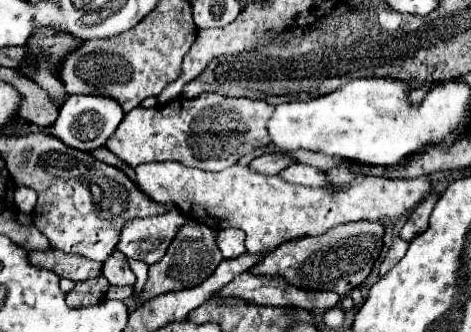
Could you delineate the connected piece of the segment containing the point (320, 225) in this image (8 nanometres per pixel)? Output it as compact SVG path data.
M174 161L144 163L144 165L136 167L136 177L138 177L140 189L148 197L152 197L158 203L172 203L176 209L186 213L188 219L202 221L202 223L210 225L214 231L228 229L228 227L242 229L246 233L246 251L250 255L274 251L278 245L282 245L290 239L298 239L298 237L306 237L306 235L320 235L322 231L328 231L330 227L340 225L340 223L350 223L350 221L360 221L360 219L368 219L368 221L394 219L398 215L404 215L414 205L418 205L418 201L430 193L430 178L428 176L400 179L356 177L350 185L336 187L332 191L328 187L292 185L278 175L264 175L264 173L252 171L248 165L232 165L224 171L210 173L210 171L202 171L202 169L184 167L184 165L174 163Z

